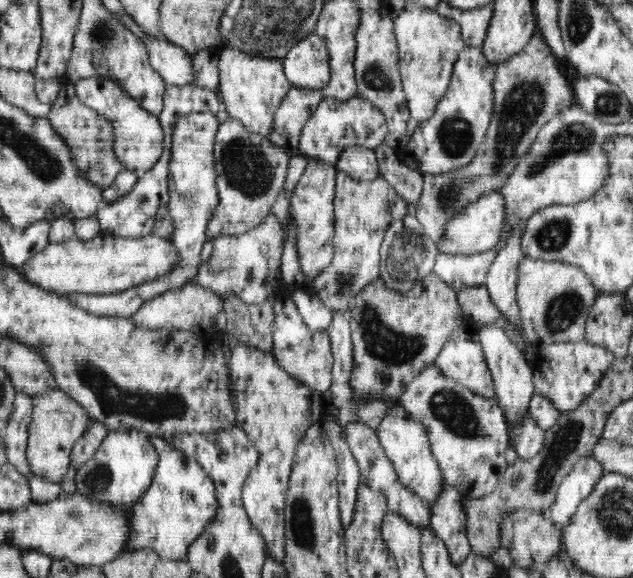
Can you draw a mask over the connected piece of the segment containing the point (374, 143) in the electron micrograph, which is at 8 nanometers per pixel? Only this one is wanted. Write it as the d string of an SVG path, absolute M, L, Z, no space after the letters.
M356 95L353 99L341 102L333 98L325 99L316 107L316 112L306 122L299 134L297 149L293 154L305 155L308 159L316 159L328 165L336 165L340 153L350 146L364 146L376 149L385 141L387 121L380 110L376 110L370 102Z

